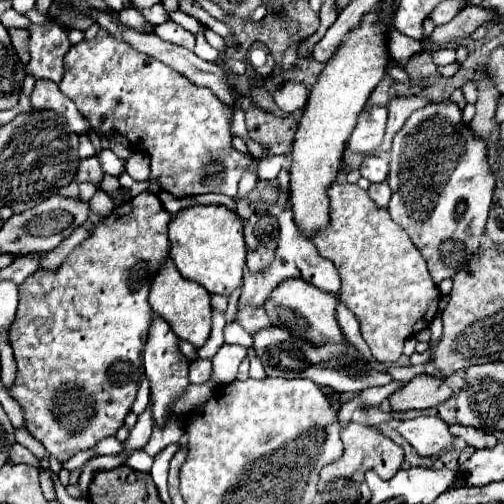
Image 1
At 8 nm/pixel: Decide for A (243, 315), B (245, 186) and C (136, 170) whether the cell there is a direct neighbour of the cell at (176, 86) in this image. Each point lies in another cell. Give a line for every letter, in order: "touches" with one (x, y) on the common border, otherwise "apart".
A: apart
B: touches (241, 177)
C: touches (148, 160)

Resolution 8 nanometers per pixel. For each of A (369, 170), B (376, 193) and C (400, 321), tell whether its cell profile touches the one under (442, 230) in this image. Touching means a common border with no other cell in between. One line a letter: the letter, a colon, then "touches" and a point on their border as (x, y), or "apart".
A: touches (388, 167)
B: touches (391, 193)
C: touches (413, 245)

